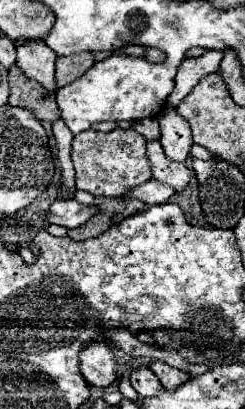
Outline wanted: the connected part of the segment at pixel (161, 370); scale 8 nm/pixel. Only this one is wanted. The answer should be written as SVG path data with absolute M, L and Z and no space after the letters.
M152 362L150 368L152 368L154 374L158 376L160 384L162 384L164 388L168 388L168 390L178 388L184 380L190 378L186 372L182 372L182 370L178 370L178 368L172 368L172 366L168 366L166 362Z

